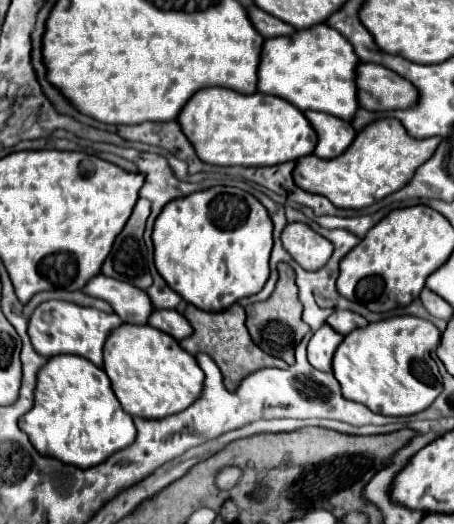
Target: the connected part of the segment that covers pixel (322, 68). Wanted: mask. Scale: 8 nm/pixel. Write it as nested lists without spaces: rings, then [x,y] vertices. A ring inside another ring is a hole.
[[[317,25],[293,33],[293,37],[265,39],[257,89],[267,95],[277,95],[301,111],[323,111],[351,123],[359,109],[355,83],[359,63],[353,45],[341,33],[329,25]]]

